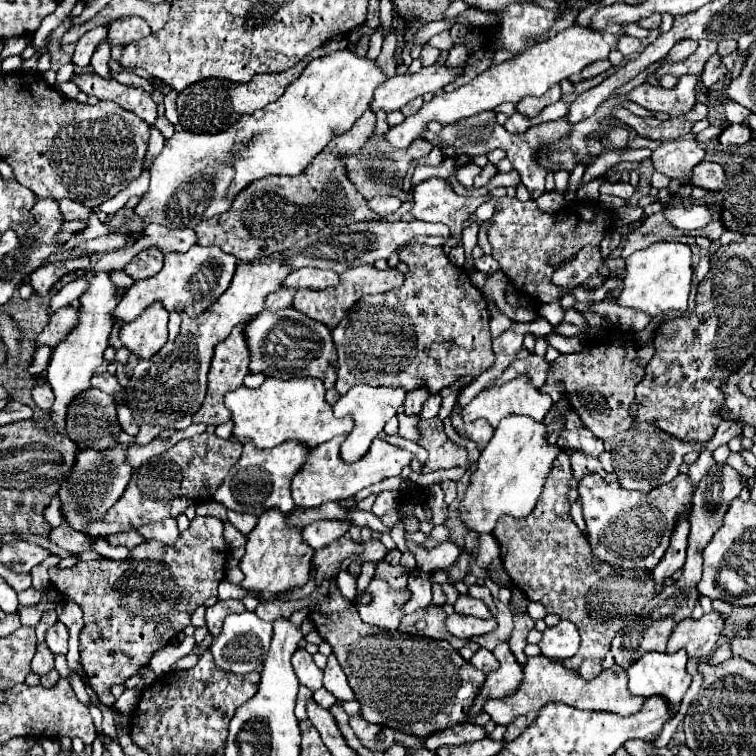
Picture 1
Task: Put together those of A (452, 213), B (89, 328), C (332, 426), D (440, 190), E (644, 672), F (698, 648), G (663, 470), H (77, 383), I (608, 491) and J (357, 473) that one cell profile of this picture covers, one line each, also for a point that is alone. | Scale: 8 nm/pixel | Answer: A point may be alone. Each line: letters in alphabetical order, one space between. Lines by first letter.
A D
B H
C
E
F
G
I
J

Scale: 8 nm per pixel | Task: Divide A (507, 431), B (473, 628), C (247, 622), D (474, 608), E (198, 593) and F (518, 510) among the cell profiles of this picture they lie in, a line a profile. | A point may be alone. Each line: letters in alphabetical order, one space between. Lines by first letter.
A F
B
C
D
E

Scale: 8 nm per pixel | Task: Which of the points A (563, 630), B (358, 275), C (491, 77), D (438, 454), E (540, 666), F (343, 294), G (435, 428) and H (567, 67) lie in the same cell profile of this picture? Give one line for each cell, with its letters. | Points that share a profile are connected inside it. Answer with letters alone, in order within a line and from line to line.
A
B F
C H
D G
E

